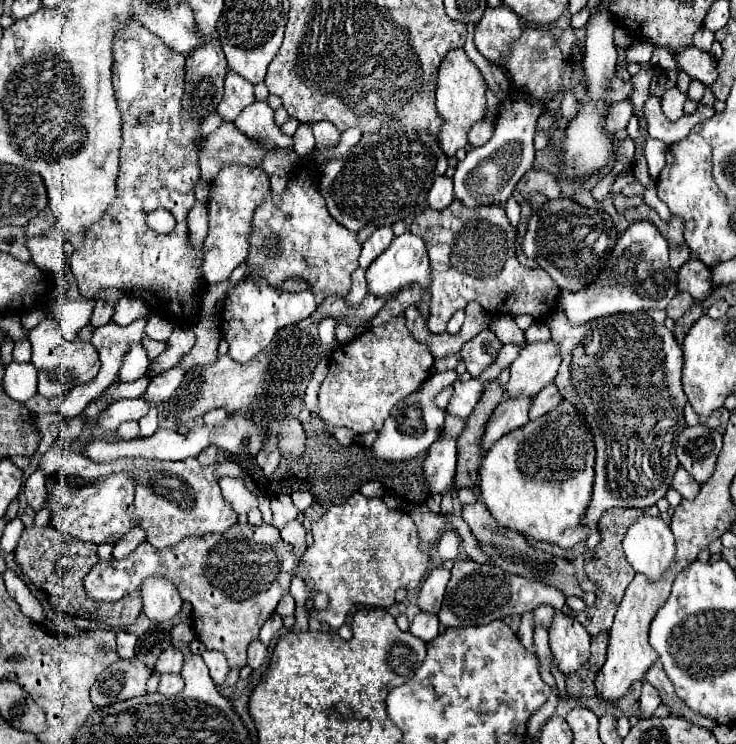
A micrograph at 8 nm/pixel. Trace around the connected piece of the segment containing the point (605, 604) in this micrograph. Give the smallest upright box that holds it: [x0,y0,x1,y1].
[575,508,641,636]

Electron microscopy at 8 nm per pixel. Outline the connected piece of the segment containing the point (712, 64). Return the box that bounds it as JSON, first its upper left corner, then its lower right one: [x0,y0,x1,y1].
[677,46,717,86]

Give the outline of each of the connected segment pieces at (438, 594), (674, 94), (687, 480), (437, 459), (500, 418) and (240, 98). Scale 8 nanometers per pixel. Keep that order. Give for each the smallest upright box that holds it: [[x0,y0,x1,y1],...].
[[417,568,449,614],[661,88,687,122],[671,466,701,500],[423,438,457,494],[483,396,533,454],[217,72,255,122]]

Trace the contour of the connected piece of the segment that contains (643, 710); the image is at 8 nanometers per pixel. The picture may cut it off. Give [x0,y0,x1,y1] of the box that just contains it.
[639,684,661,718]

